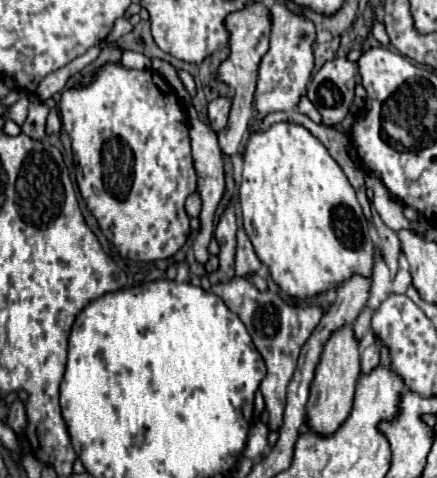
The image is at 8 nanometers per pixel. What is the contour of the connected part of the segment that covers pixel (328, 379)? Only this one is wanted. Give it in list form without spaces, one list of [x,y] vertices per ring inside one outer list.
[[[344,326],[332,334],[332,338],[326,342],[320,364],[316,368],[316,376],[310,388],[310,398],[306,404],[308,412],[308,426],[312,432],[320,436],[334,434],[342,422],[348,418],[352,410],[354,400],[354,388],[360,376],[360,350],[358,342],[354,338],[354,332],[350,326]]]

